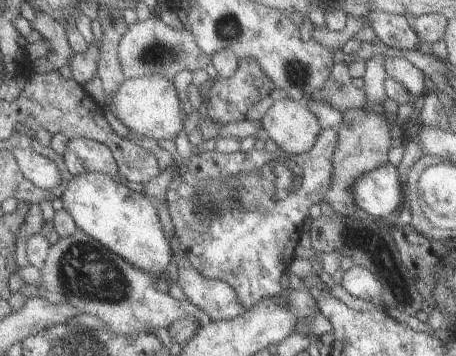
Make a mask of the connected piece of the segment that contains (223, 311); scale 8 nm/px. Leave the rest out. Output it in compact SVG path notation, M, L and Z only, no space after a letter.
M172 236L168 241L171 248L172 261L175 262L177 270L176 284L181 287L181 291L185 294L186 300L198 307L209 320L231 319L243 313L242 305L236 300L234 291L227 285L227 282L204 278L185 257L183 248L180 246L178 239Z

